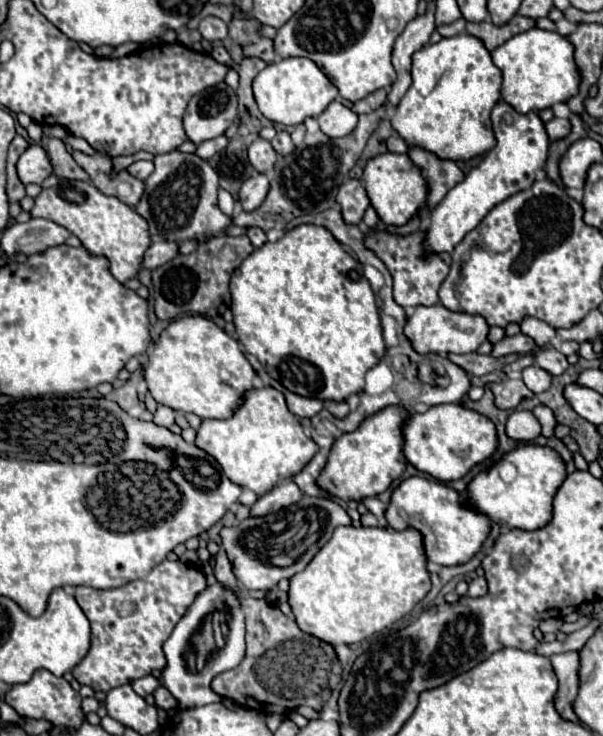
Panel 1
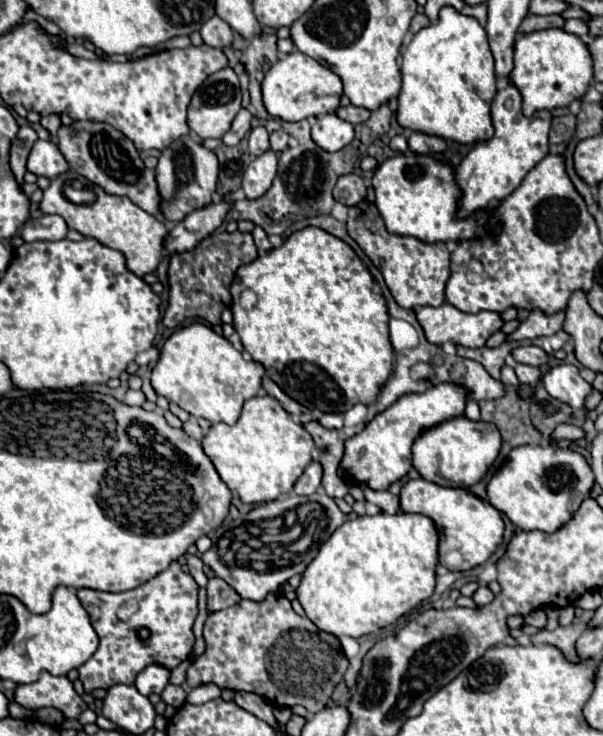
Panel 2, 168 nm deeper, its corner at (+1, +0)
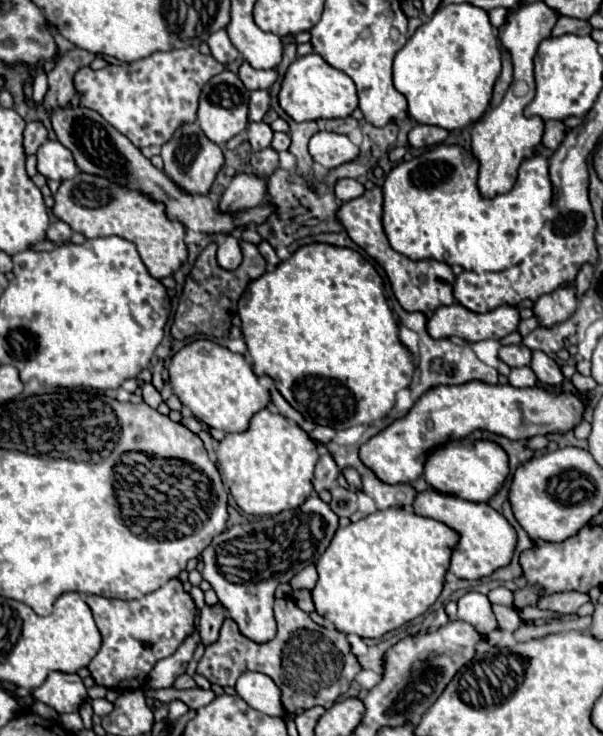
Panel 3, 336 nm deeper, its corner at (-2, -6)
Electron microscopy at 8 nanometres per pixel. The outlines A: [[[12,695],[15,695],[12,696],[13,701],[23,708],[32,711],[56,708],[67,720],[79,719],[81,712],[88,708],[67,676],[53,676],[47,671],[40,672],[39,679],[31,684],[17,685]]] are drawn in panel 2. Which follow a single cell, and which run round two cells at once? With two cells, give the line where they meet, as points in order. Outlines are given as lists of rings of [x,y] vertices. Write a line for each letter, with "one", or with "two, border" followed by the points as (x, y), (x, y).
A: one

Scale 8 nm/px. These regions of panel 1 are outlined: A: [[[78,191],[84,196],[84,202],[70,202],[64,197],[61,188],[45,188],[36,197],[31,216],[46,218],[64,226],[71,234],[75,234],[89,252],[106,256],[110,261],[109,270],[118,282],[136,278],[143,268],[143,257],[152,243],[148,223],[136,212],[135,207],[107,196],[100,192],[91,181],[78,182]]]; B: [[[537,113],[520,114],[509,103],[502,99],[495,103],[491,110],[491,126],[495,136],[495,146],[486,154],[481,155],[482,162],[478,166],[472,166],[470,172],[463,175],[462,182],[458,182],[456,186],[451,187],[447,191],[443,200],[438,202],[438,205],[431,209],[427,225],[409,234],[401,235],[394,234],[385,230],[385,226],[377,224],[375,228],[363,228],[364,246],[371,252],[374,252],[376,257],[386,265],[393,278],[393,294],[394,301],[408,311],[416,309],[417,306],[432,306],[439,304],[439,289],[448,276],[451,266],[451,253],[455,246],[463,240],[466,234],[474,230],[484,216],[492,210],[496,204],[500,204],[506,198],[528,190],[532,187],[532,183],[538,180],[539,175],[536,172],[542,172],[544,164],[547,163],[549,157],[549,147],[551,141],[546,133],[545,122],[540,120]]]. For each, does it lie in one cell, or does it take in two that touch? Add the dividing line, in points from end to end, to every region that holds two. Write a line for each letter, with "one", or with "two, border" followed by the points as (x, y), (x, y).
A: one
B: two, border (426, 227), (424, 247), (430, 251), (446, 251), (450, 253)

